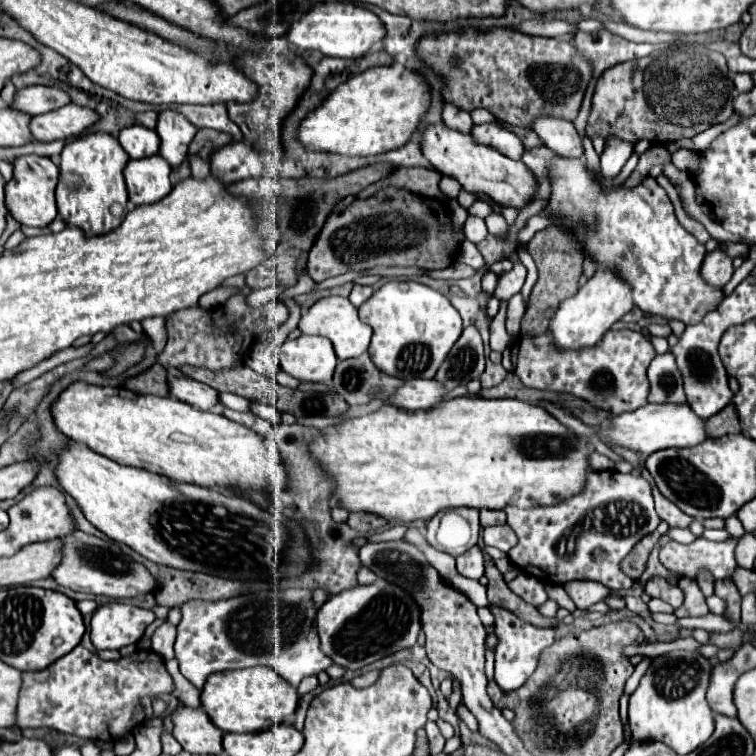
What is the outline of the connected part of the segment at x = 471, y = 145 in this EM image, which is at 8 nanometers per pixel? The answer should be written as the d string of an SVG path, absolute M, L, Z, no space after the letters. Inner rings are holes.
M444 123L428 125L420 135L420 151L442 175L454 177L468 193L486 193L498 205L508 205L514 209L524 207L536 191L536 181L530 169L522 161L508 159L490 145L476 143L470 135L446 127Z

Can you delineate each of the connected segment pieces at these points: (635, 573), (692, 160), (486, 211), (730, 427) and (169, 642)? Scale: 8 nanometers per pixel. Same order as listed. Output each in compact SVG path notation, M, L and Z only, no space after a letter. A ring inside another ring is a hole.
M658 531L642 537L642 539L634 545L634 549L628 553L628 557L622 561L622 571L624 571L626 575L630 575L632 579L638 579L638 577L644 573L644 569L646 569L646 559L648 559L650 551L654 549L654 545L658 543L658 539L660 539L660 533L658 533Z
M678 149L672 153L672 163L676 165L676 169L688 171L688 173L692 173L692 169L698 171L698 159L700 159L698 153L690 149Z
M474 201L474 203L472 203L472 207L468 209L468 213L470 213L470 215L482 217L482 219L484 219L484 217L488 217L492 211L494 211L494 209L492 209L488 203L484 203L484 201Z
M726 405L720 413L706 419L704 423L706 423L708 437L722 437L728 433L740 433L740 423L738 423L738 415L734 411L734 405Z
M164 621L152 635L152 649L162 655L162 659L172 659L174 657L174 639L176 639L176 627L168 621Z

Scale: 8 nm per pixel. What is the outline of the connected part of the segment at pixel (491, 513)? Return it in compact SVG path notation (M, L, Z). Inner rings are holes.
M482 509L480 511L480 525L488 527L488 525L502 525L506 523L506 513L498 511L498 509Z

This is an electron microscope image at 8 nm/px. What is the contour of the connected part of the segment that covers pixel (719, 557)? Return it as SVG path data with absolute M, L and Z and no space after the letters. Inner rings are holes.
M698 537L690 545L682 545L676 541L668 541L660 549L660 561L666 569L678 571L684 577L696 577L702 569L710 571L712 577L732 575L736 569L734 549L738 539L726 539L720 543L706 541Z

